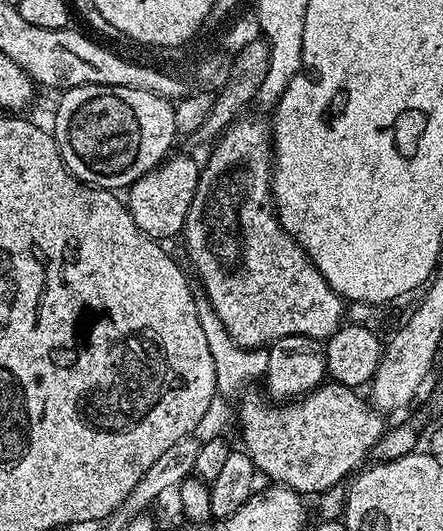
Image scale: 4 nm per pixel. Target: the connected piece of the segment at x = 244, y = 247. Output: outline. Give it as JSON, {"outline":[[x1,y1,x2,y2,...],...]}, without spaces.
{"outline":[[245,115,243,118,240,118,236,120,235,123,233,123,226,131,224,131,224,135,219,137,215,141,214,147,211,149,213,150,212,153,208,156,208,161,203,161,201,170,200,170,200,177,198,178,198,186,194,190,194,198,190,202,190,210,186,214,186,222,184,223,184,231,182,233,182,241,184,240,184,244,186,247,188,247,188,260,190,263,192,263,191,271,194,273,196,271,195,279,198,281,200,279,200,284,202,287,204,287,203,294,206,297,206,300,209,304,212,305,212,308,214,311,217,312,218,318,222,320,222,324,226,326,226,330,229,331,230,337,234,338,234,342,241,345,242,348,262,348,265,346,271,346,271,344,274,343,276,340,281,340,282,338,286,338,287,336,305,336,306,338,314,338,315,340,324,342,327,341,328,337,333,336,337,332,338,329,340,329,340,325,342,321,345,319,344,316,344,307,346,307,345,301,339,296,334,289,331,288,331,286,328,285,326,282,326,278,322,278,322,274,318,270,318,266,315,262,313,262,308,255,304,253,302,250,302,246,296,241,293,236,291,236,290,233,285,230,285,228,280,225,280,218,276,214,276,206,272,198,272,169,274,167,274,153,272,151,272,130,269,124,269,121,267,119,264,120,255,120,254,117]]}

